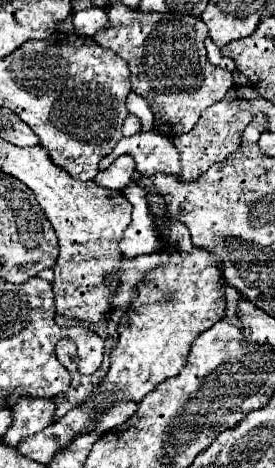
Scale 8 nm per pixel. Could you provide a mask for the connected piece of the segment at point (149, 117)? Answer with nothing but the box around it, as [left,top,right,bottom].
[127,92,153,132]

